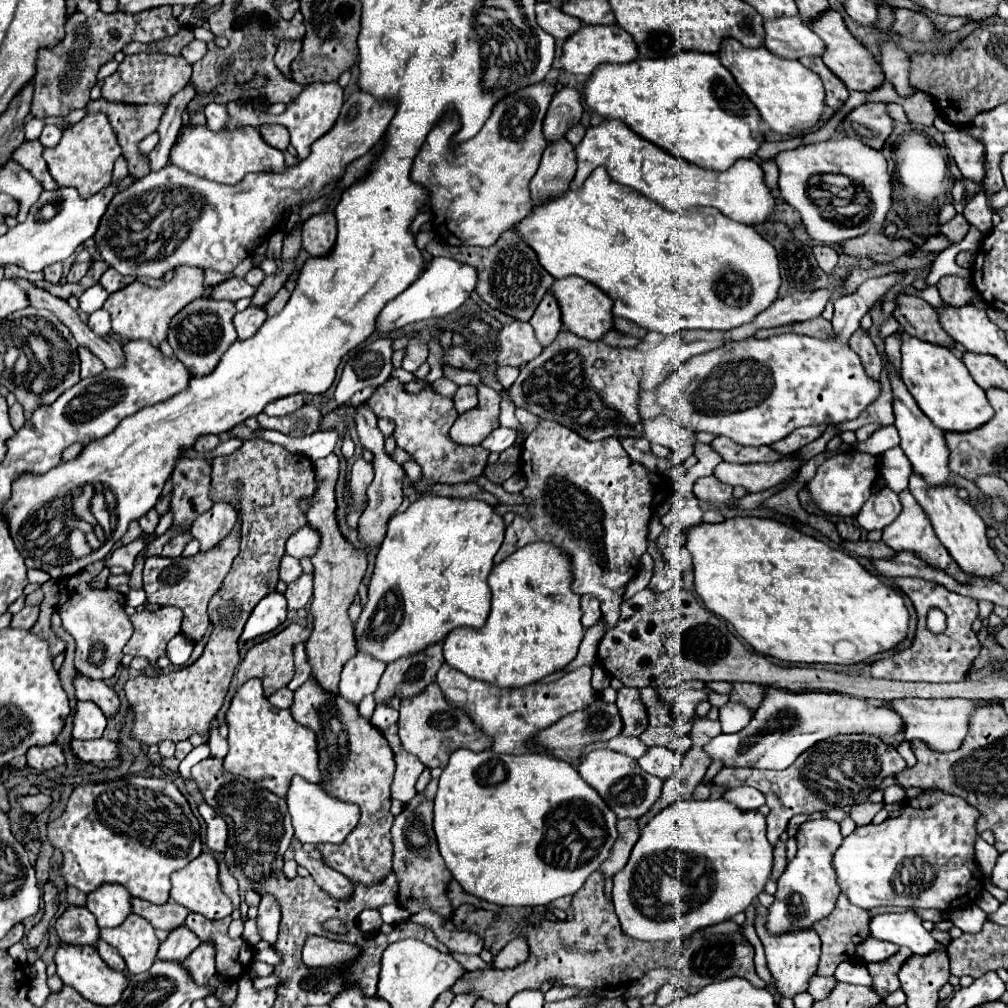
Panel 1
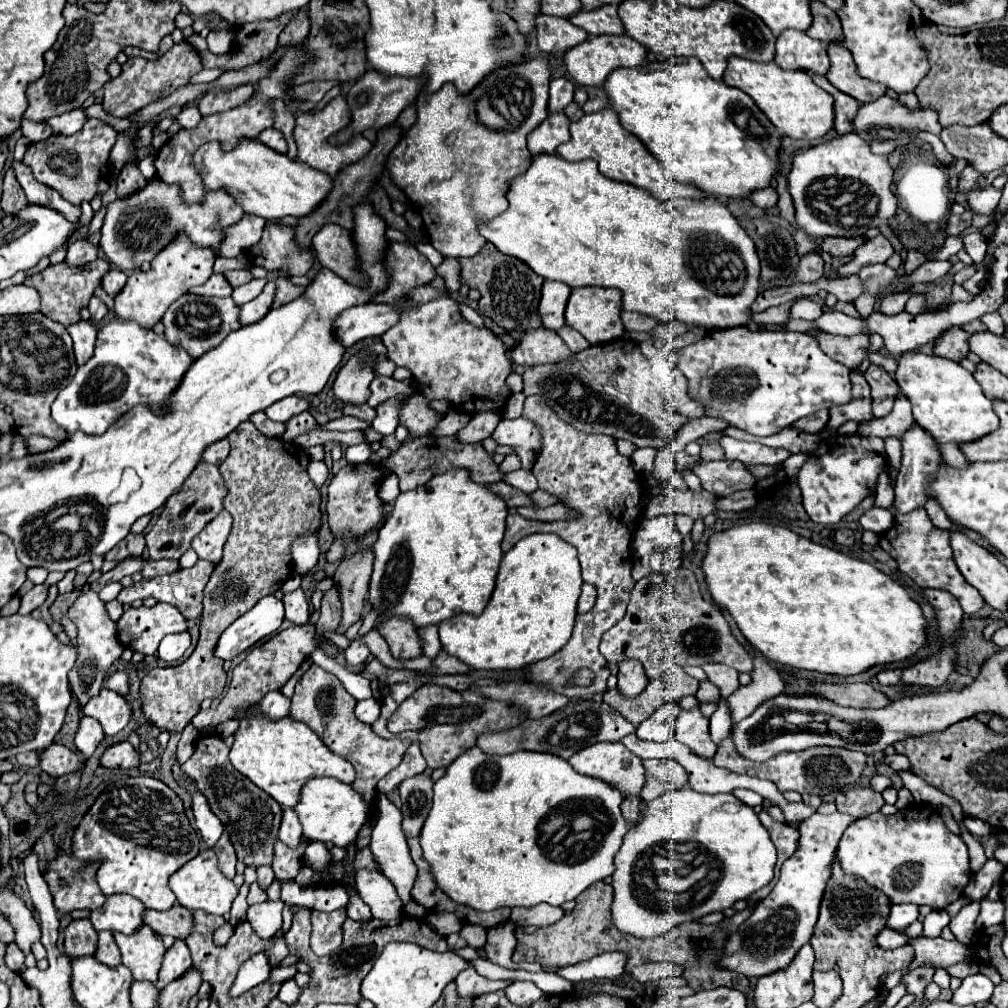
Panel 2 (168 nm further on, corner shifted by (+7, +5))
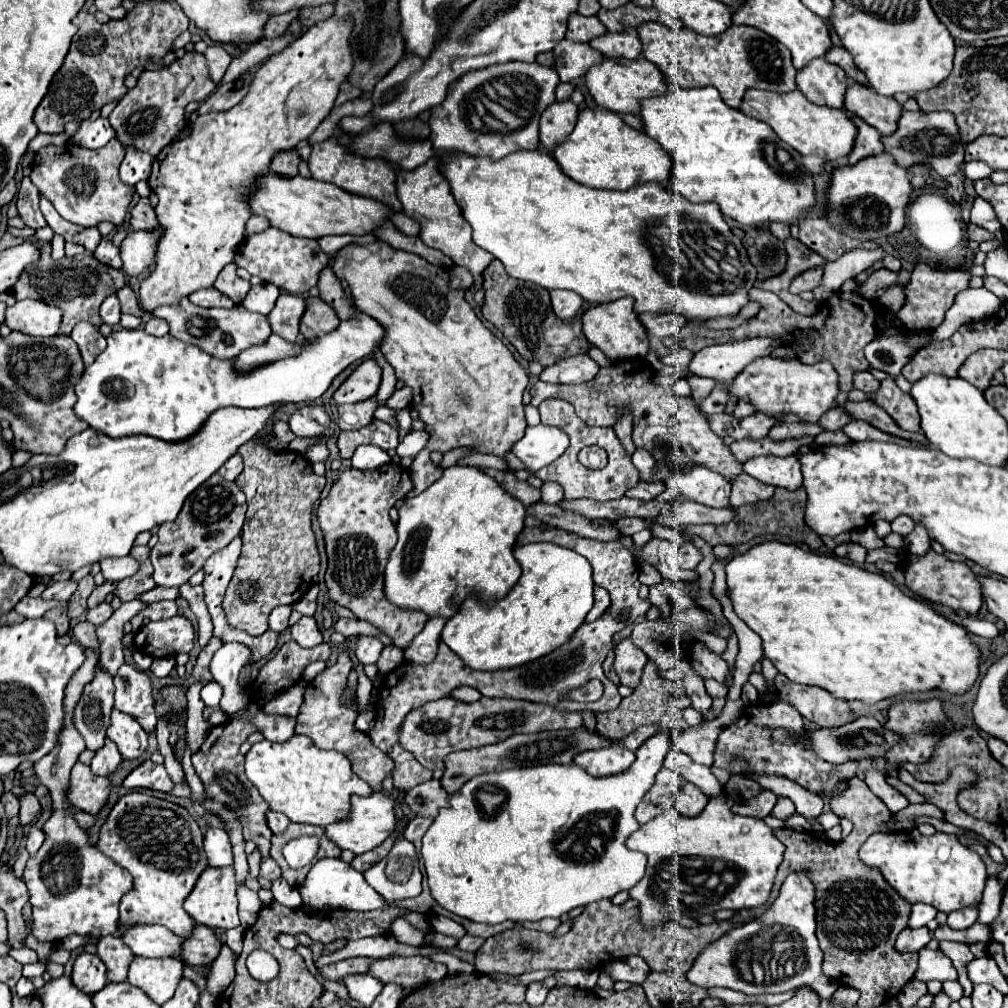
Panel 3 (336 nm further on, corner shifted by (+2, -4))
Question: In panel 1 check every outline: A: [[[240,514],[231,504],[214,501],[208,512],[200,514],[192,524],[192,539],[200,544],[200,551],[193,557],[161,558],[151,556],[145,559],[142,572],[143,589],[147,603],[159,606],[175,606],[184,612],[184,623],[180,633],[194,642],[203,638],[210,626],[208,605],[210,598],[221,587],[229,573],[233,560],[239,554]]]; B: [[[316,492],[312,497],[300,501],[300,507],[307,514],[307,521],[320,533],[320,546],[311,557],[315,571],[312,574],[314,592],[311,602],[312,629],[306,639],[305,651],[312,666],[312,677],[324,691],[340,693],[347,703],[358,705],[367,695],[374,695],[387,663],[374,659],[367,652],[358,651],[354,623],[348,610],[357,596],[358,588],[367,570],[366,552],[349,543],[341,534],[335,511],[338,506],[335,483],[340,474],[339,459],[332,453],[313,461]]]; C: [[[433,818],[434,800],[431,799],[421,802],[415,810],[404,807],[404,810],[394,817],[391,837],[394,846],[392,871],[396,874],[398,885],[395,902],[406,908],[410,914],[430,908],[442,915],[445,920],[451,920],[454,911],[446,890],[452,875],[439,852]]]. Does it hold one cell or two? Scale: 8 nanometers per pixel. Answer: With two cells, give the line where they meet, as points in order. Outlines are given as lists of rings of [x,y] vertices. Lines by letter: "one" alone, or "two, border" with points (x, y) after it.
A: two, border (238, 520), (214, 547), (205, 552), (200, 551)
B: two, border (357, 650), (342, 666), (337, 684), (338, 692)
C: one

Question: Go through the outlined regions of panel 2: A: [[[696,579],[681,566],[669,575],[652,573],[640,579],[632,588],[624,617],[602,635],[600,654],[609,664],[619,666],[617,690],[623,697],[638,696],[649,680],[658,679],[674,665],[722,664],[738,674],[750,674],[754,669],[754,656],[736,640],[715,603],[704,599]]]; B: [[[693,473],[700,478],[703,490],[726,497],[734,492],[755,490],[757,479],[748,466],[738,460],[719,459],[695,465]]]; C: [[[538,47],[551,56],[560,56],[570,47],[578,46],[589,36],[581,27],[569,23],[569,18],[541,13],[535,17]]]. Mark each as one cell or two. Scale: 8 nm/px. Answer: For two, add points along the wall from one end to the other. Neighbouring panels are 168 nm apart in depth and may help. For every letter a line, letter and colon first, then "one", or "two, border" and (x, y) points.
A: two, border (618, 665), (627, 659), (635, 659), (643, 669), (642, 672), (649, 679)
B: one
C: one

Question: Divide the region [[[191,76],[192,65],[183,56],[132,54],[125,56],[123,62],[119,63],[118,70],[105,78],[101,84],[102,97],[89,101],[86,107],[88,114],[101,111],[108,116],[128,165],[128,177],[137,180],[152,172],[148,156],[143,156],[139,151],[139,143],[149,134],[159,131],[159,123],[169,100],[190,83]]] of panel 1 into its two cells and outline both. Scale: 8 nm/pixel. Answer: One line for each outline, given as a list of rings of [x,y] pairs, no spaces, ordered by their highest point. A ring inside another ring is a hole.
[[[132,54],[125,56],[118,70],[105,78],[102,85],[102,98],[107,102],[130,105],[168,104],[169,100],[190,83],[192,65],[183,56],[167,54]]]
[[[101,97],[99,100],[89,101],[89,105],[86,107],[88,114],[101,111],[108,116],[111,127],[113,128],[113,131],[115,131],[115,135],[117,135],[118,142],[121,145],[122,155],[128,165],[128,177],[132,177],[134,180],[144,178],[144,176],[147,176],[147,174],[152,172],[152,170],[150,170],[148,156],[143,156],[139,151],[139,143],[143,138],[149,136],[149,134],[159,131],[159,123],[163,113],[165,113],[165,110],[167,109],[167,105],[168,104],[164,103],[152,105],[130,105],[118,102],[107,102],[107,100],[104,100],[104,98]]]

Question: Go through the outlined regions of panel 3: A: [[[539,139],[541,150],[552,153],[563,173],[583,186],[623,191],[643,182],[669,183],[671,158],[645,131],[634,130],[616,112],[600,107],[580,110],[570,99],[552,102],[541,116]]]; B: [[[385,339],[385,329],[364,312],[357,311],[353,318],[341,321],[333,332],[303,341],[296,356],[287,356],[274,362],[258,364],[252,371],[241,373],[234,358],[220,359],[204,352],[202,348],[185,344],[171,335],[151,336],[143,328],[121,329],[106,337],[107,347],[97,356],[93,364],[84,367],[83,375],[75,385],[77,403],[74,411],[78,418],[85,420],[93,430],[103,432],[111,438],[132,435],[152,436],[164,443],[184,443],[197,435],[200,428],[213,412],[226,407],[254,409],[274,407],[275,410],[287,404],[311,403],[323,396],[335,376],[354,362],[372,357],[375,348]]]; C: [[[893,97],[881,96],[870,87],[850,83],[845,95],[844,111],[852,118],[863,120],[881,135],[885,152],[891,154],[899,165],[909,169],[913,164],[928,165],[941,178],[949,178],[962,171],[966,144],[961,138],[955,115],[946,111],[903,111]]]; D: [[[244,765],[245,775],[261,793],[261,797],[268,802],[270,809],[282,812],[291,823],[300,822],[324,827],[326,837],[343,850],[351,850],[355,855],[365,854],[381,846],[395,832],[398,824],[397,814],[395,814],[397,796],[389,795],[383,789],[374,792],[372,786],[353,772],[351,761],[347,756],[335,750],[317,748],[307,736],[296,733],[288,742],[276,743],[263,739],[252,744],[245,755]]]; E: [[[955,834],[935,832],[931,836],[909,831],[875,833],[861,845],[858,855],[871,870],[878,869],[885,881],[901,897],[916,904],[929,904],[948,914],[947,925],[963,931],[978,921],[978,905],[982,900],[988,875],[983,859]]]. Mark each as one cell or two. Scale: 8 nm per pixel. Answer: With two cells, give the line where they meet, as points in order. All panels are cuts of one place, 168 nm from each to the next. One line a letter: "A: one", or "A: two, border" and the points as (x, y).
A: two, border (580, 110), (576, 115), (572, 130), (554, 146), (551, 150), (552, 152)
B: one
C: two, border (902, 110), (896, 130), (890, 135), (882, 137)
D: two, border (374, 792), (364, 796), (354, 794), (350, 799), (347, 818), (324, 827)
E: two, border (977, 907), (975, 905), (960, 907), (948, 915)

